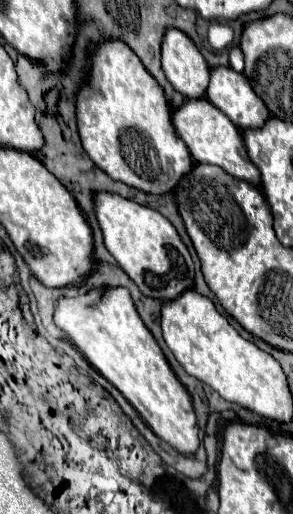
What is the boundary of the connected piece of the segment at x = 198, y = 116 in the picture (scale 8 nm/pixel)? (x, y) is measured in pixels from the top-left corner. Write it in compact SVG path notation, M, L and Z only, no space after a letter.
M188 99L180 109L174 111L174 129L180 135L180 139L186 143L190 155L198 163L210 163L222 167L226 173L230 173L236 179L244 179L252 185L260 185L260 171L250 161L244 149L244 141L240 137L240 129L228 121L220 109L216 109L208 99Z

